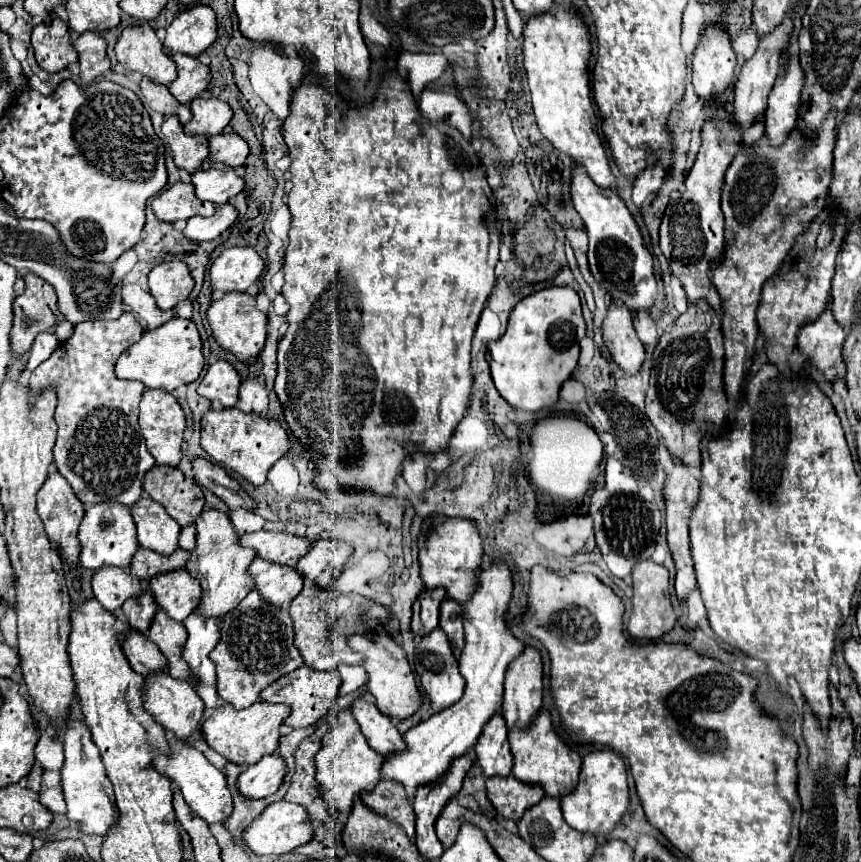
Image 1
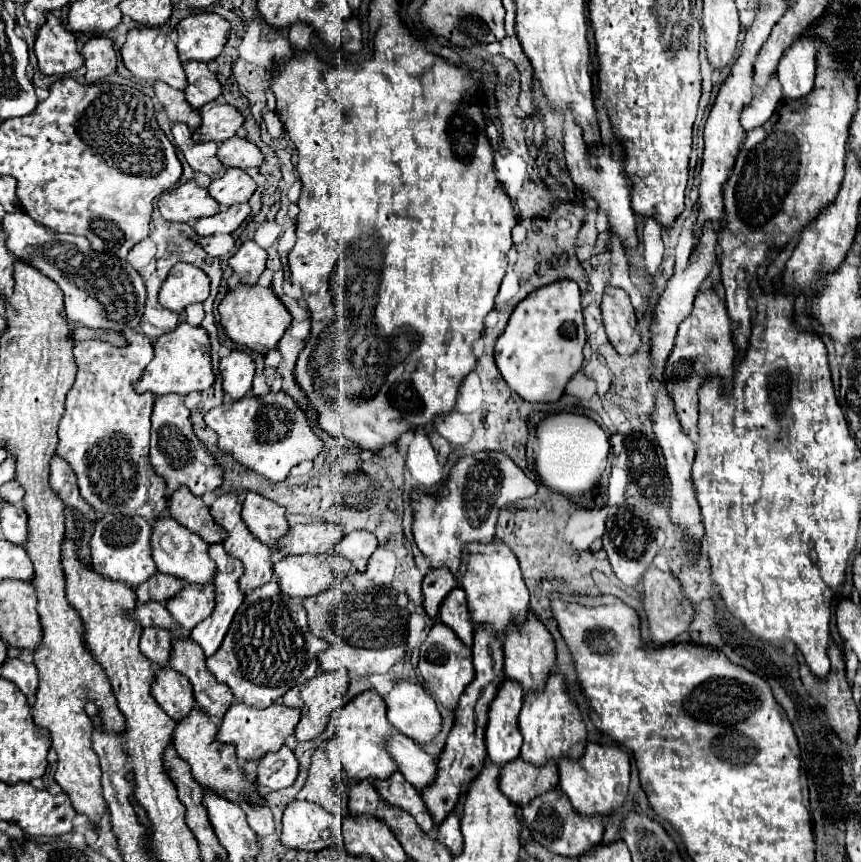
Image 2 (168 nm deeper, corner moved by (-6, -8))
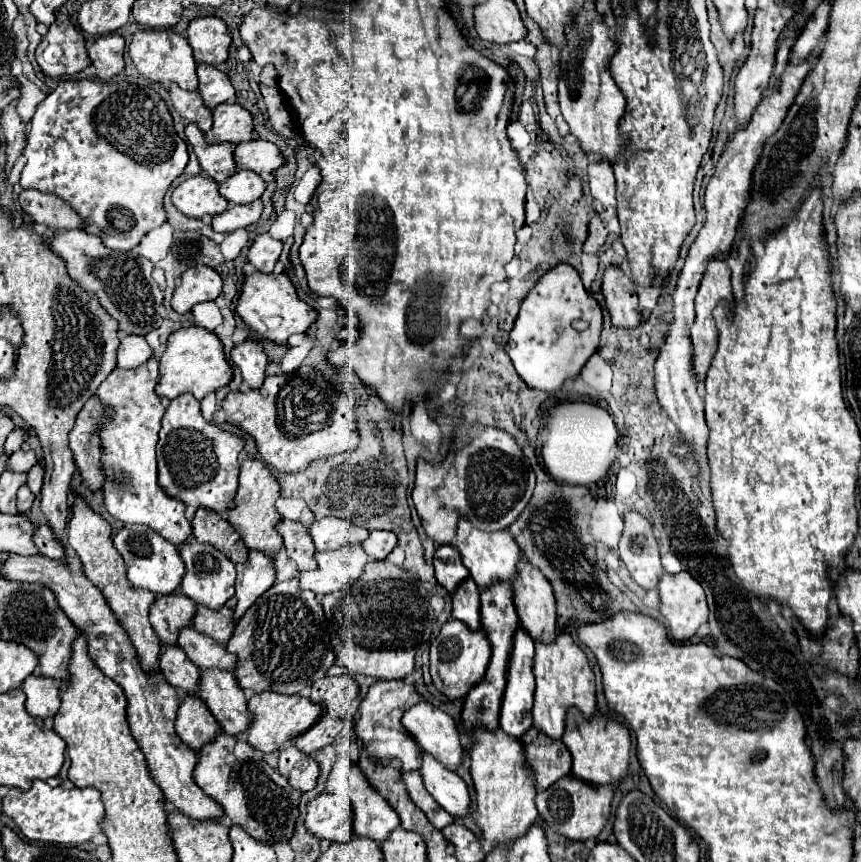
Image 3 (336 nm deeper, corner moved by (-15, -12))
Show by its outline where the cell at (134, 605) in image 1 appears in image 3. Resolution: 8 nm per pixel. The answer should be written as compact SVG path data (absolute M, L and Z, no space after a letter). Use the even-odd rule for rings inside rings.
M163 644L159 670L165 680L179 692L195 692L199 684L199 666L195 666L177 644Z

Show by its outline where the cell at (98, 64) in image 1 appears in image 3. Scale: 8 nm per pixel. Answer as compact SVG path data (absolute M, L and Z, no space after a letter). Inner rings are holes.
M109 34L109 36L97 38L89 46L87 52L89 52L93 66L97 68L99 80L107 82L125 68L123 50L125 50L125 40L119 34Z

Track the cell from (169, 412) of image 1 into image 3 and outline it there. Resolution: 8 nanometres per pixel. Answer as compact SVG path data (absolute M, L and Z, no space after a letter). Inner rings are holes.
M181 394L171 400L163 416L163 428L159 432L159 484L169 496L185 502L185 514L189 520L197 508L207 508L223 514L229 506L233 506L233 496L237 492L241 450L243 440L237 434L223 432L215 424L207 422L201 416L199 400L195 400L191 394Z

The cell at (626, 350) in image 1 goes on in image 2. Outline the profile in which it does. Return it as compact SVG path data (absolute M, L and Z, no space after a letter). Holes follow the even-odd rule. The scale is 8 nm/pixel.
M606 286L600 310L606 334L616 352L620 356L632 356L640 346L640 330L628 292L622 288Z

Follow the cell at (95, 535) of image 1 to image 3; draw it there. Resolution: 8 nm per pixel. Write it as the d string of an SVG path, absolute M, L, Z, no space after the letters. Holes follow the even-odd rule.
M125 524L113 536L113 544L125 560L127 576L129 576L131 584L135 584L137 588L151 590L153 594L171 594L179 588L179 582L185 574L185 566L183 566L183 560L179 558L177 546L167 542L161 534L157 534L155 530L151 530L143 524Z

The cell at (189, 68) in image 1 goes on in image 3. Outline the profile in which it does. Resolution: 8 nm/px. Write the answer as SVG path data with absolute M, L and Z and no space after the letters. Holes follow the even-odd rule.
M199 64L197 76L199 76L199 94L207 108L215 108L223 102L235 100L235 90L229 82L229 76L225 72L221 72L219 68Z

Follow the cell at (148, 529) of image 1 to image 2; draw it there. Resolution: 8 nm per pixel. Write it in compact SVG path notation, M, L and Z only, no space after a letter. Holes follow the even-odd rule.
M164 514L152 526L152 556L154 556L154 562L160 572L172 574L172 576L188 582L190 586L196 584L196 586L204 588L206 584L212 584L212 580L214 580L216 562L210 560L210 556L208 556L208 544L200 536L196 536L190 530L186 530L184 526L180 526L168 514Z

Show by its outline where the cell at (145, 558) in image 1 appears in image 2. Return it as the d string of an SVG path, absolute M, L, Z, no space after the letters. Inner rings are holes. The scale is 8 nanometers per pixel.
M158 572L150 580L146 580L142 586L138 586L136 594L138 594L140 604L152 602L152 600L164 604L164 602L168 602L168 598L174 598L182 588L184 588L182 580Z

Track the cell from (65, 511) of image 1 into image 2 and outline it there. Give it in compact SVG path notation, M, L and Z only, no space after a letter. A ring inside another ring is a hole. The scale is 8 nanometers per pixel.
M58 454L50 462L50 484L60 494L64 504L76 508L86 520L96 518L94 508L90 508L90 504L80 496L78 484L74 478L74 470L70 470L70 464L64 458L60 458Z

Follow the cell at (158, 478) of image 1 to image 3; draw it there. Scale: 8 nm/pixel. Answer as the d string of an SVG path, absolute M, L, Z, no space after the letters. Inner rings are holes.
M199 508L191 520L193 536L197 542L211 544L221 550L231 562L245 562L247 560L247 546L243 544L237 530L213 510Z

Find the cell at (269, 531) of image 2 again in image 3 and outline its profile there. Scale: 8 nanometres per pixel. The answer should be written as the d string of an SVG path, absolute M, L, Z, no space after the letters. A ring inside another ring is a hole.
M281 518L275 524L275 528L283 538L287 556L293 562L297 562L297 568L299 570L315 570L315 558L313 558L315 546L313 546L309 528L305 528L303 524L299 524L295 520L287 520L287 518Z

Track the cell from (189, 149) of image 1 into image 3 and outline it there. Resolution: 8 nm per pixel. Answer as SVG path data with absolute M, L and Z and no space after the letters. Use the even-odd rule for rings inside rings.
M195 124L185 126L185 136L187 142L193 146L193 152L199 158L201 170L211 176L215 182L225 182L235 174L235 164L233 164L233 148L231 144L207 144L203 140L201 130Z

